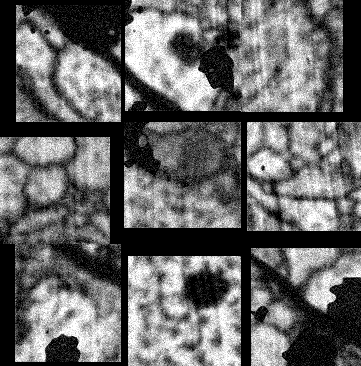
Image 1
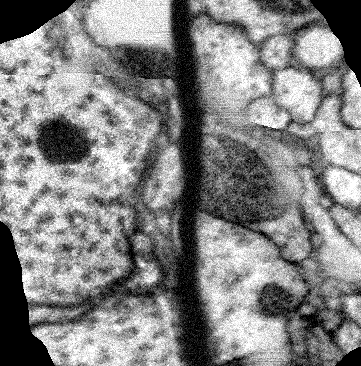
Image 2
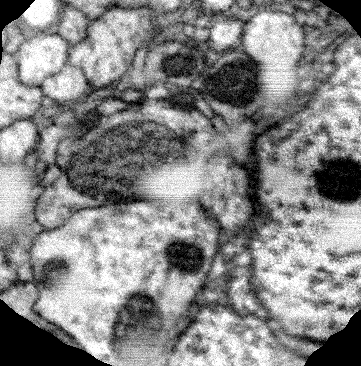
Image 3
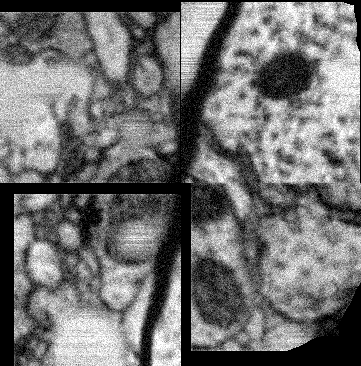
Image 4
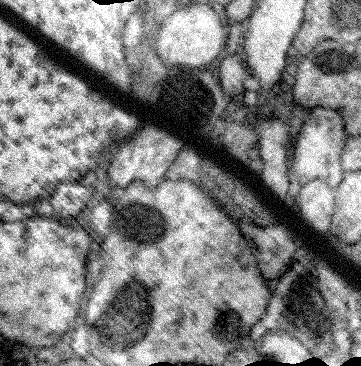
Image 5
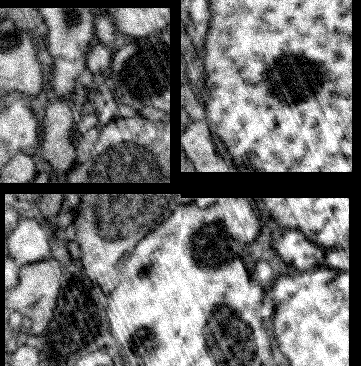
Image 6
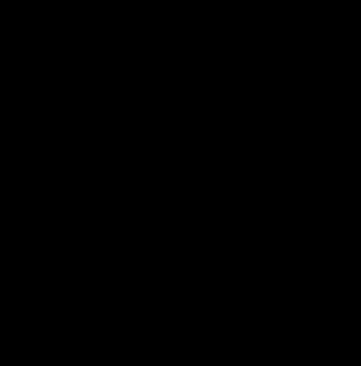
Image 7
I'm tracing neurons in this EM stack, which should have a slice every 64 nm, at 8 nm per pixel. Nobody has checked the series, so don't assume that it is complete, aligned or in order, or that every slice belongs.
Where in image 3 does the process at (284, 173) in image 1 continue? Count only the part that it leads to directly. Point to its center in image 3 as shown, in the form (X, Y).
(14, 143)

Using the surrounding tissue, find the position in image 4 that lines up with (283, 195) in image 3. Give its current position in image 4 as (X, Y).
(244, 124)

